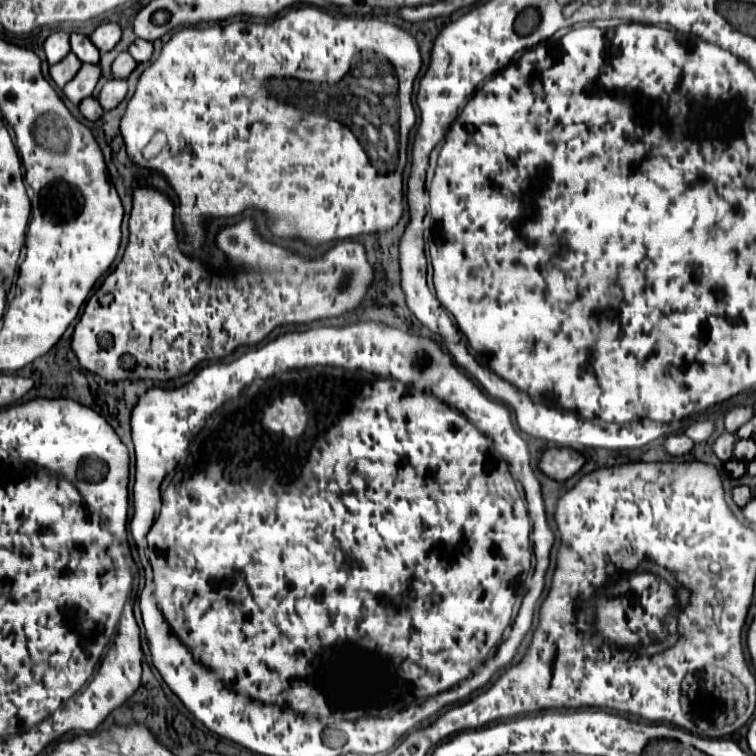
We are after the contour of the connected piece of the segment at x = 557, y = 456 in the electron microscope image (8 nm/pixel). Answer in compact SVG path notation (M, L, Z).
M550 448L542 454L538 466L552 480L564 482L572 478L584 466L584 462L586 458L572 448Z

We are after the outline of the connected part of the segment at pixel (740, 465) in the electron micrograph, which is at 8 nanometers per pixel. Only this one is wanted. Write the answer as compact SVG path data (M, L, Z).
M728 460L724 464L724 470L730 474L730 478L742 478L746 472L746 464L740 460Z

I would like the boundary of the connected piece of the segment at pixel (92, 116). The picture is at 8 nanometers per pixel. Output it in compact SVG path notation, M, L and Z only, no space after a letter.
M86 98L86 100L80 102L80 114L82 114L86 120L96 122L96 120L104 114L104 110L102 110L102 106L98 104L96 98Z

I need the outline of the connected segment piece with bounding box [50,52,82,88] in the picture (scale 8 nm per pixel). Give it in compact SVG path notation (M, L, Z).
M70 52L62 62L50 66L50 76L58 88L64 88L74 78L74 74L80 70L80 66L82 66L82 62Z

